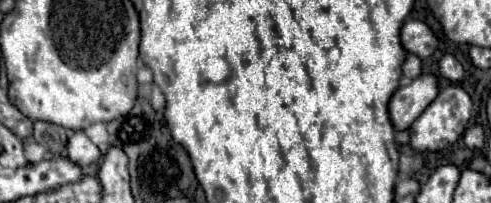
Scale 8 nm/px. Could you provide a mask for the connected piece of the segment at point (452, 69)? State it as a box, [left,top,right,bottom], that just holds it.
[439,54,463,82]

